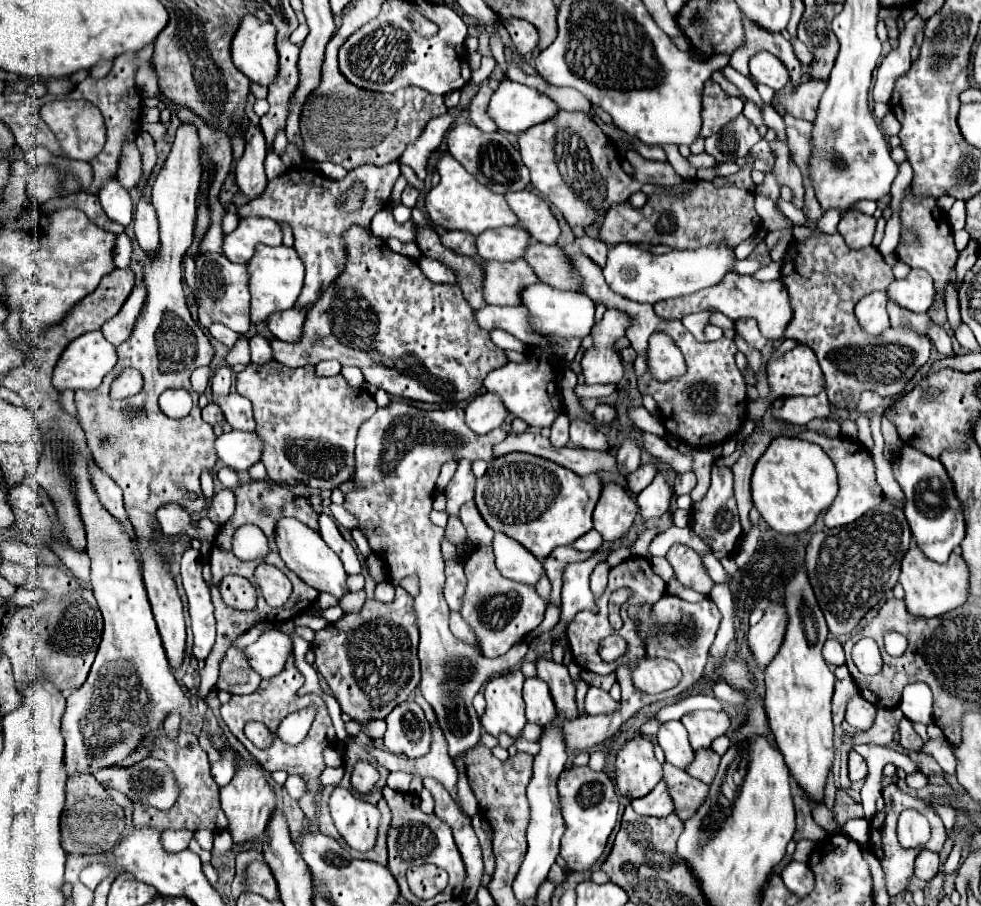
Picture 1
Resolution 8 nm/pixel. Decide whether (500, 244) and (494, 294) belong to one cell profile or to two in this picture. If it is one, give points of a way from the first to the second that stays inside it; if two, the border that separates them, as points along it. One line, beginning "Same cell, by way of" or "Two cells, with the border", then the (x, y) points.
Two cells, with the border (481, 260), (511, 262), (523, 258)

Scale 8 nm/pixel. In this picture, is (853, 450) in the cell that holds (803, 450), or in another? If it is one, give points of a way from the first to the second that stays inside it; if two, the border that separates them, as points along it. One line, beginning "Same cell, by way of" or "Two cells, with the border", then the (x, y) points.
Two cells, with the border (777, 434), (806, 439), (811, 441), (811, 443), (816, 443), (834, 463), (838, 477), (838, 495), (824, 513)

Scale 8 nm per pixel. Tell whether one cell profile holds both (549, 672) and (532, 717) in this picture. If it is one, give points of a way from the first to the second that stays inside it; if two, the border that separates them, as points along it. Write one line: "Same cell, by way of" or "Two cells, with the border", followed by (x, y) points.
Two cells, with the border (537, 676), (543, 679), (543, 681), (545, 681), (545, 683), (547, 683), (547, 685), (549, 686), (551, 697), (553, 698), (556, 707), (556, 712)

